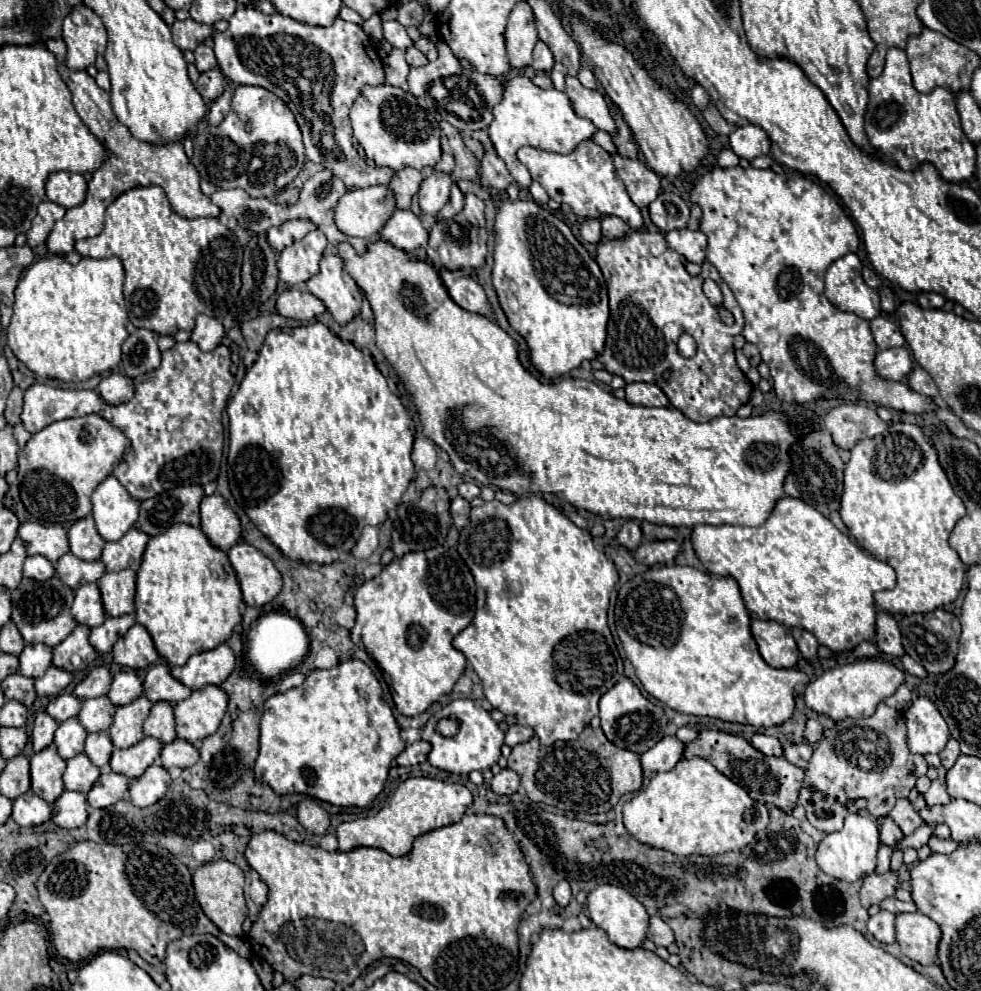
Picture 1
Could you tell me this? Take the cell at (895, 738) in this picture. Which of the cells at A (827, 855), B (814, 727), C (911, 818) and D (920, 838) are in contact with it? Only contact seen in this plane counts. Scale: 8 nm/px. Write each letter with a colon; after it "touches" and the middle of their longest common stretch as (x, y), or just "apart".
A: touches (847, 815)
B: touches (821, 739)
C: touches (895, 803)
D: apart

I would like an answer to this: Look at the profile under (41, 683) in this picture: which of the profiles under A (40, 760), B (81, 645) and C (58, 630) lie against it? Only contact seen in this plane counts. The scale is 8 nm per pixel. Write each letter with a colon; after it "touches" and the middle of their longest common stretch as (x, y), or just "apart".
A: apart
B: touches (63, 670)
C: apart

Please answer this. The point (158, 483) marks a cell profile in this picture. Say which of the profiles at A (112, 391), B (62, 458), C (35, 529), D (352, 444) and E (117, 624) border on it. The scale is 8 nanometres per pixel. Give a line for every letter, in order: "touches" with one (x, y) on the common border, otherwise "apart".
A: touches (124, 402)
B: touches (123, 434)
C: apart
D: touches (224, 411)
E: apart

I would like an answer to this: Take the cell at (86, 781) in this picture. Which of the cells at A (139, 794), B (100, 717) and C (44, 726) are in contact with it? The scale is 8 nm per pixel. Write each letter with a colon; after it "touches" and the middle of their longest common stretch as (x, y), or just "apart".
A: apart
B: apart
C: apart

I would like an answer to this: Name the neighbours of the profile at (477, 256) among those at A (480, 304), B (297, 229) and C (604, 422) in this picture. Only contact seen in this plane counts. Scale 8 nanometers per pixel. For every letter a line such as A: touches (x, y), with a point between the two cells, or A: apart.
A: touches (457, 270)
B: apart
C: touches (430, 263)

